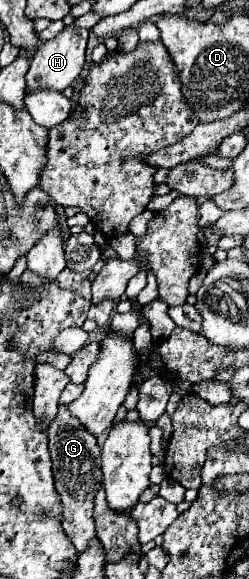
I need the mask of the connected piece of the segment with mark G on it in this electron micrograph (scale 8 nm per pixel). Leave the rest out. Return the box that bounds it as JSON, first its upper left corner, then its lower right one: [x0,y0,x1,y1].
[49,404,101,552]

